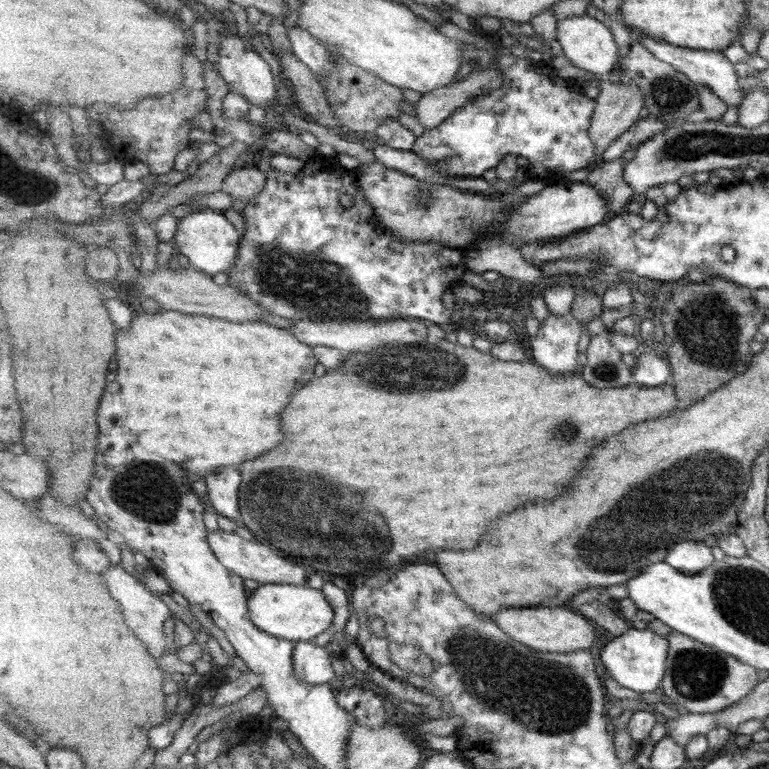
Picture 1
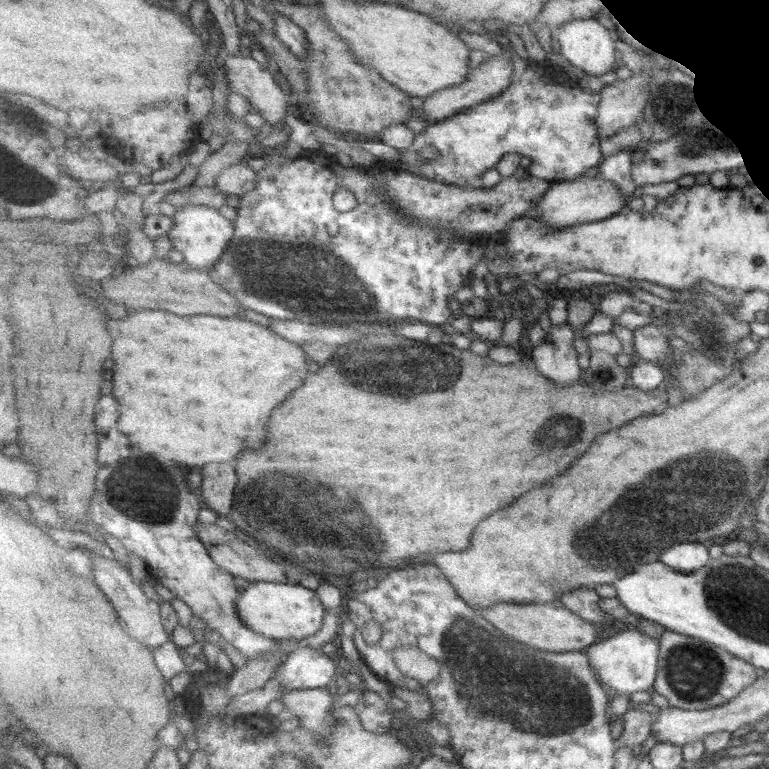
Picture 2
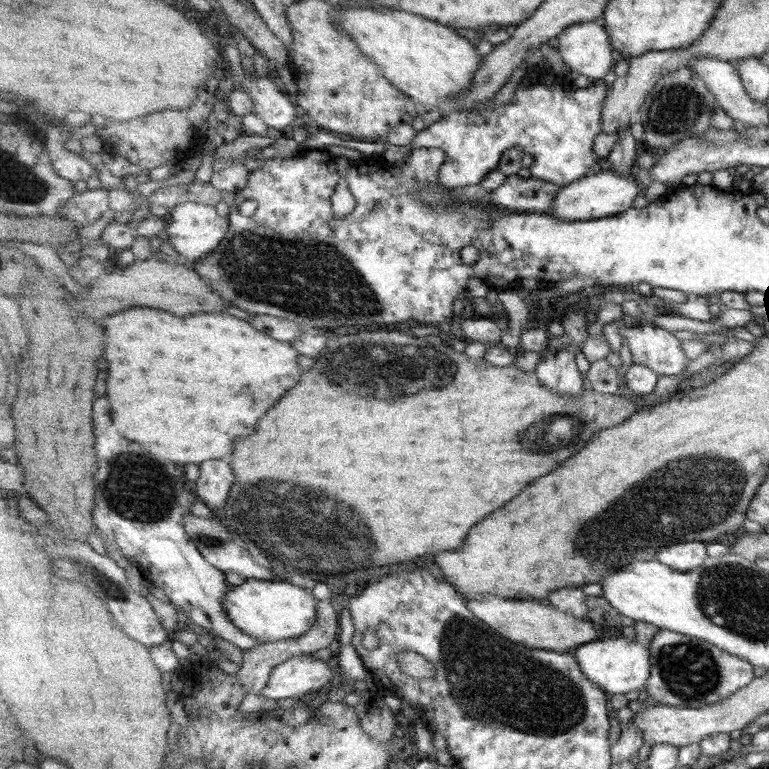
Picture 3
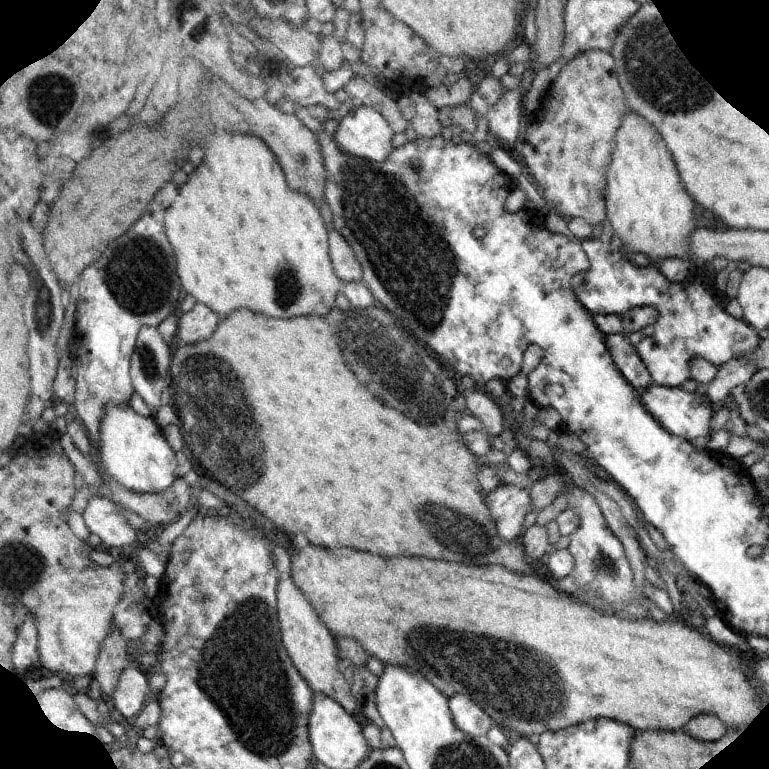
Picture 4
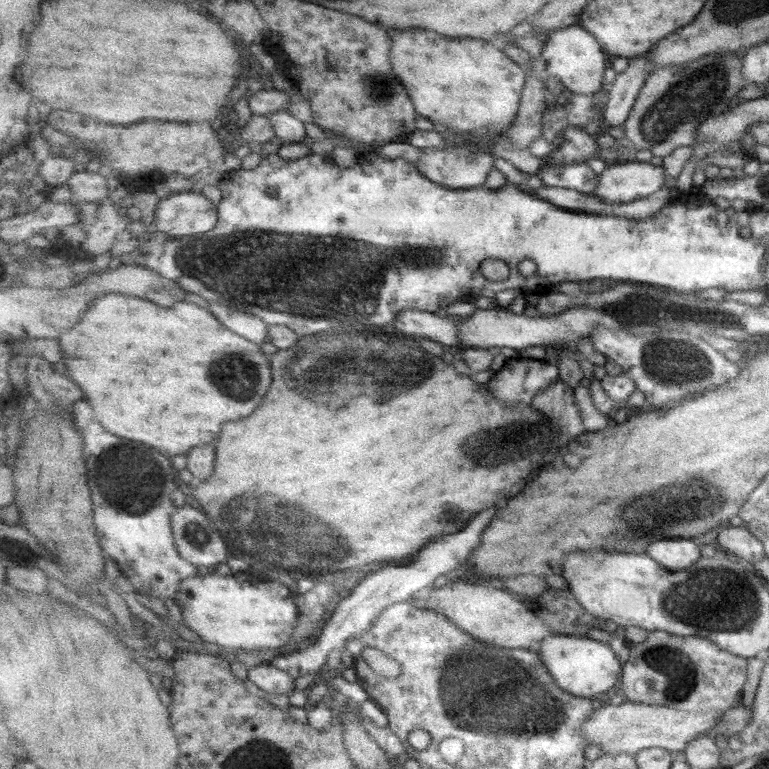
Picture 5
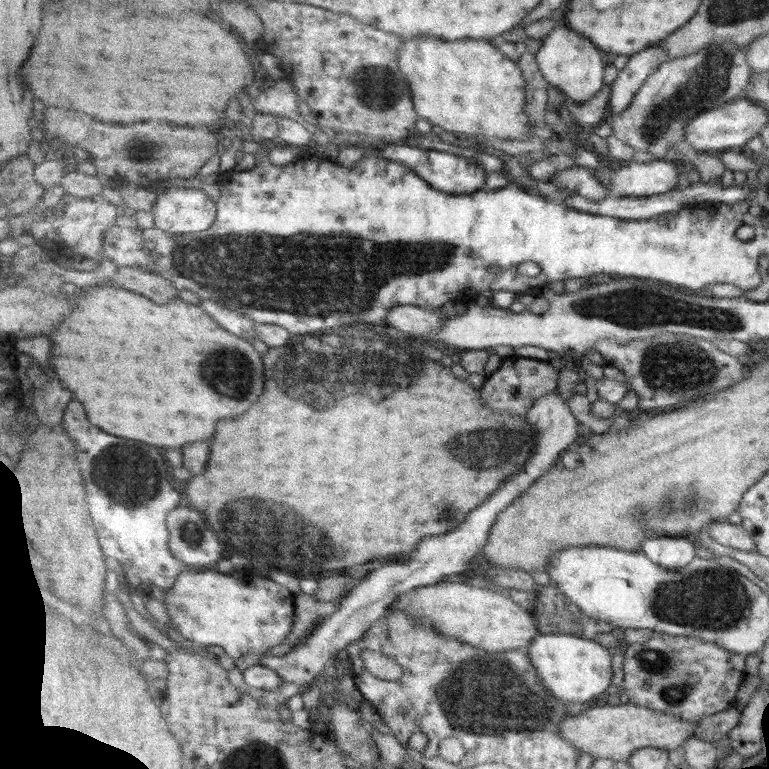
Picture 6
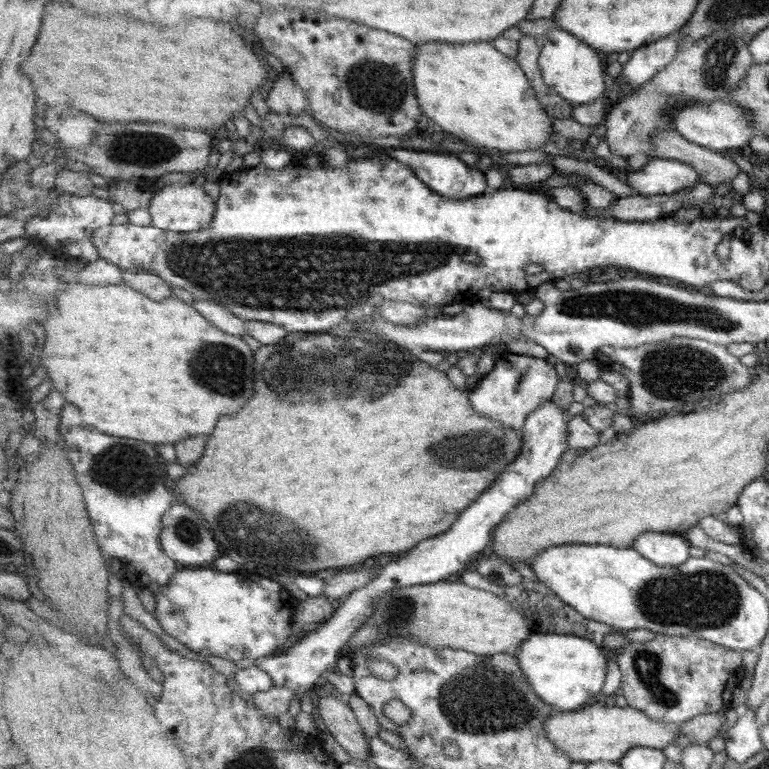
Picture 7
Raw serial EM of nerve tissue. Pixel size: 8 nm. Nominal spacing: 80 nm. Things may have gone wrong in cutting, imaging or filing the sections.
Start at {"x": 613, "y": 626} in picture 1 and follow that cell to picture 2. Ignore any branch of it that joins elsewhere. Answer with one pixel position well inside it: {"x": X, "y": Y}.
{"x": 585, "y": 602}

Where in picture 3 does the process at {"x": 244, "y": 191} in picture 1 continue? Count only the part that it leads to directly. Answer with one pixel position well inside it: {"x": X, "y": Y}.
{"x": 229, "y": 176}

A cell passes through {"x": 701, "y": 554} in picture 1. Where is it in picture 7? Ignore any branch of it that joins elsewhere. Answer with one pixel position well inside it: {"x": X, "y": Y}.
{"x": 664, "y": 549}

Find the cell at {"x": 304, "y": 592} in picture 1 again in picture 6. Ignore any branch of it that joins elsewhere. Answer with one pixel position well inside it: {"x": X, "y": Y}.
{"x": 246, "y": 615}

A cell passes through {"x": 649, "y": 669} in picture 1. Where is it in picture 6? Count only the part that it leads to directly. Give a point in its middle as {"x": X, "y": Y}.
{"x": 574, "y": 669}

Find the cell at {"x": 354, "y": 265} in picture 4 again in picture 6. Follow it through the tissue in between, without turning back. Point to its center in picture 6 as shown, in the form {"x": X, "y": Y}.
{"x": 239, "y": 324}

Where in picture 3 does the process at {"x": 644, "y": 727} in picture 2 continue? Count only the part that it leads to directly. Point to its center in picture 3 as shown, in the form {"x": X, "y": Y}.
{"x": 632, "y": 740}

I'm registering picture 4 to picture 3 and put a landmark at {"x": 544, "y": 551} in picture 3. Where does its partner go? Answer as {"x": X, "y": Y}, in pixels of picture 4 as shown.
{"x": 376, "y": 615}

